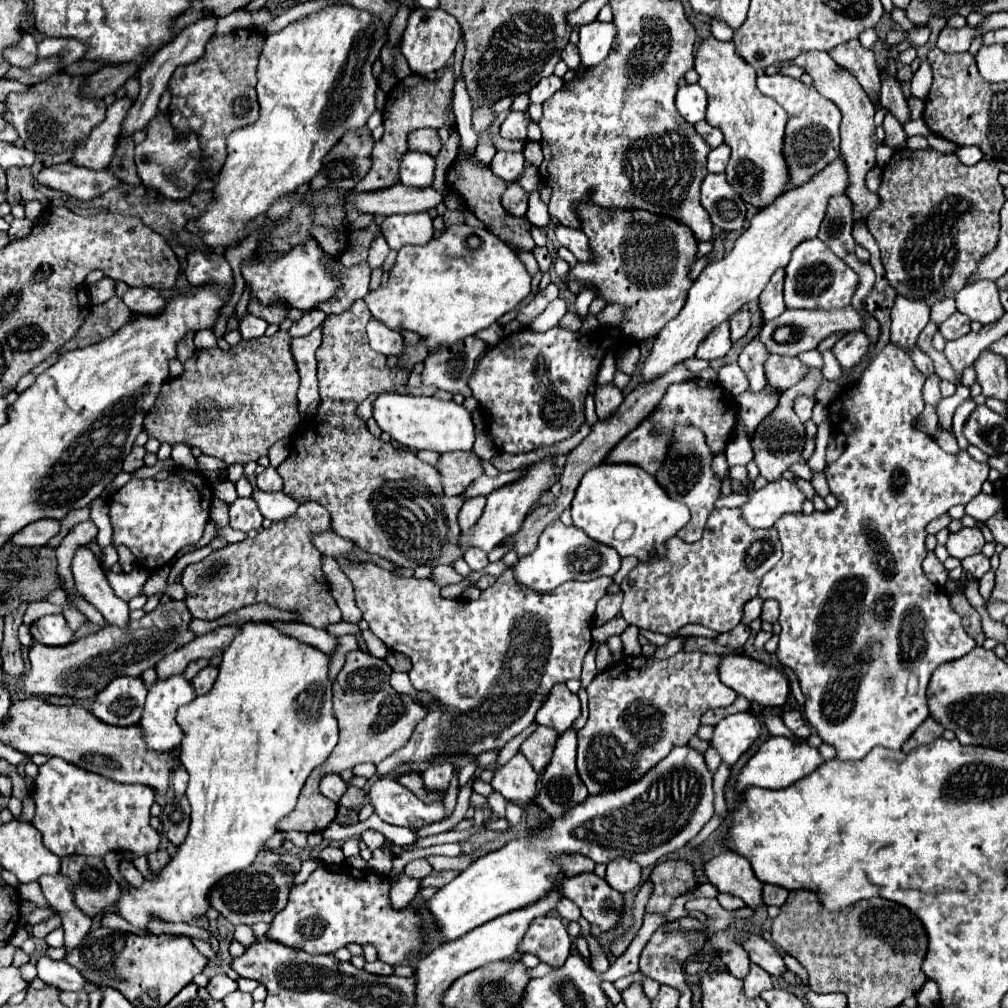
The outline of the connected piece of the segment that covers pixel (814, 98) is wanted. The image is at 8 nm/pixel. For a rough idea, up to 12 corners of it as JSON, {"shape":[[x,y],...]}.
{"shape":[[781,74],[757,88],[789,114],[787,192],[839,156],[839,108]]}

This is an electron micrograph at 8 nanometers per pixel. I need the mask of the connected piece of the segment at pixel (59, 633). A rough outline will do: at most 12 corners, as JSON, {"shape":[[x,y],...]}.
{"shape":[[61,614],[33,622],[35,642],[65,646],[73,632]]}

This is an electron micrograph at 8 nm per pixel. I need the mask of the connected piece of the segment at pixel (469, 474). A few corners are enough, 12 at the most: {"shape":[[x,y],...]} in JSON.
{"shape":[[473,450],[443,454],[437,470],[445,496],[485,474]]}

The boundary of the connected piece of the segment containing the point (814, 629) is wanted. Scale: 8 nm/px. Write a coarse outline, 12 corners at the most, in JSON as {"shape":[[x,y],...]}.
{"shape":[[889,342],[827,406],[837,508],[783,514],[761,620],[839,760],[975,648],[921,570],[989,464]]}

